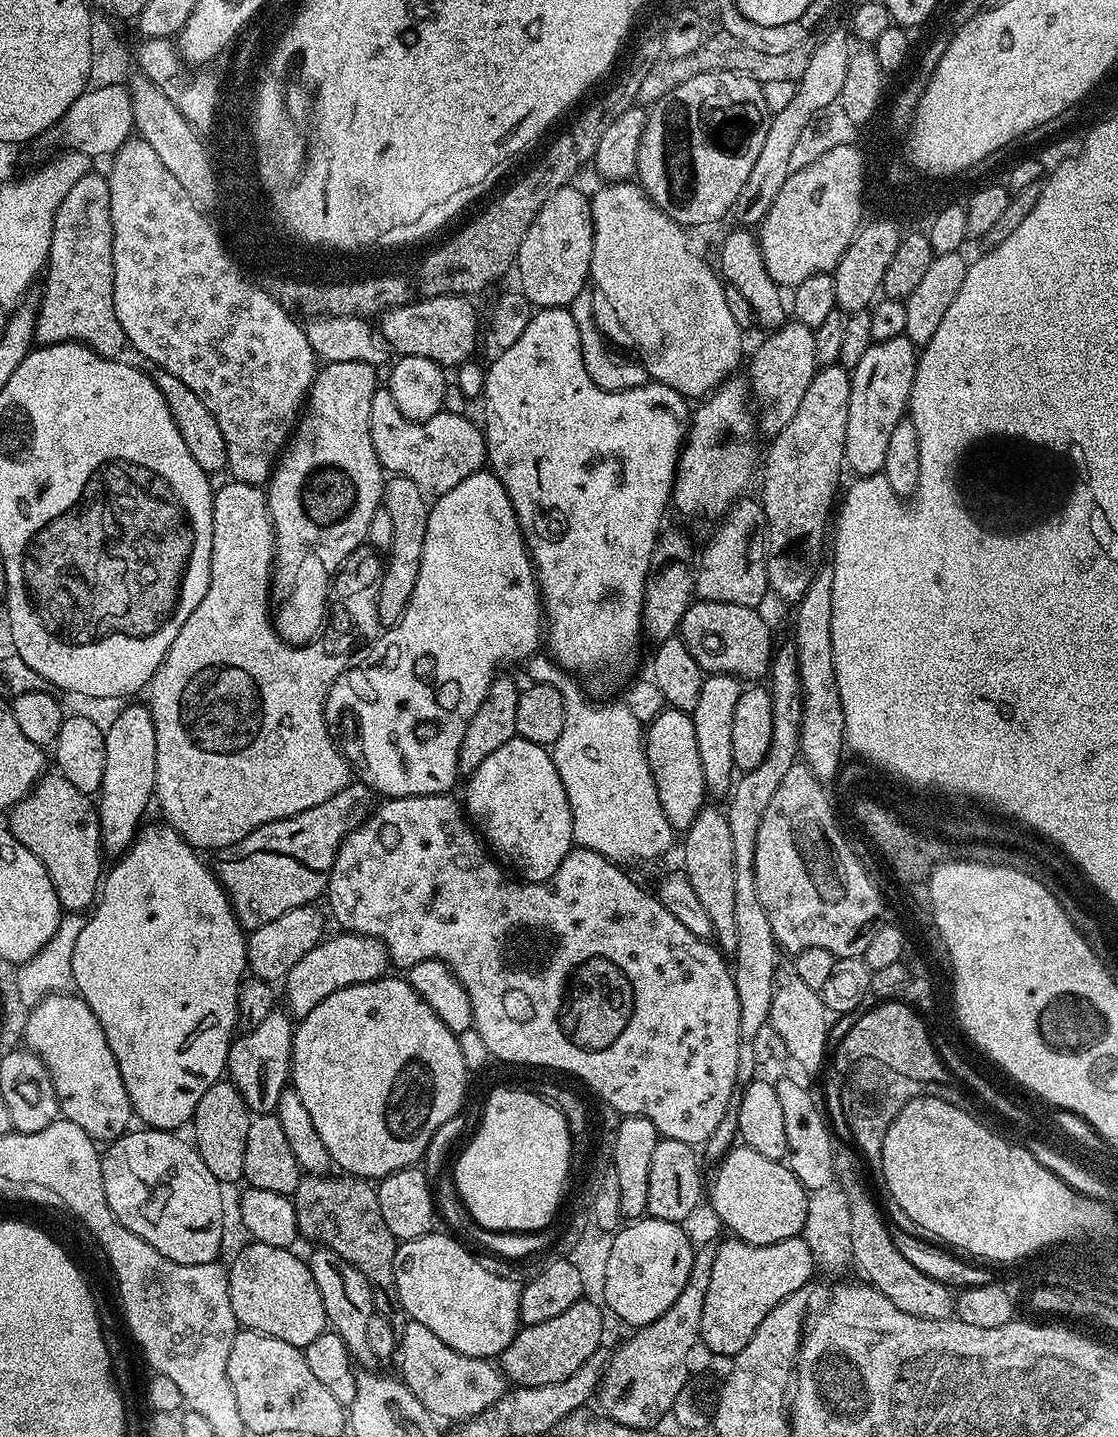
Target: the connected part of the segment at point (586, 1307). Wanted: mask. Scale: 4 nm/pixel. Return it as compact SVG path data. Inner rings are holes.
M581 1298L574 1302L574 1306L570 1306L570 1310L562 1310L562 1314L550 1318L550 1322L523 1325L510 1346L498 1357L499 1367L505 1377L513 1385L529 1388L546 1386L549 1382L562 1382L573 1376L578 1366L586 1362L586 1358L601 1351L605 1313L601 1305L597 1304L591 1304L588 1298Z

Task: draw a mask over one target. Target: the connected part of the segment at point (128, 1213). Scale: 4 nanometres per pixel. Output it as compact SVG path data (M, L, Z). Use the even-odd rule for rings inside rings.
M129 1130L124 1135L118 1137L117 1140L111 1141L103 1149L100 1161L102 1162L102 1186L106 1190L106 1202L110 1206L110 1210L114 1210L114 1214L118 1218L118 1222L122 1222L122 1226L126 1226L126 1230L130 1230L134 1234L138 1234L138 1238L142 1238L146 1242L150 1242L150 1246L154 1246L154 1250L158 1250L158 1254L166 1254L166 1258L170 1258L174 1262L182 1262L183 1264L210 1264L217 1259L216 1256L220 1252L220 1247L224 1244L224 1192L220 1180L214 1178L214 1174L210 1174L206 1162L202 1162L202 1158L198 1154L198 1150L191 1143L188 1144L172 1130L140 1130L144 1132L135 1132Z

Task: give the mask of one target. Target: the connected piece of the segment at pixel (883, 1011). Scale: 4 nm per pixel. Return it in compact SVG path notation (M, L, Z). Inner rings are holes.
M886 1000L880 1003L849 1028L839 1048L835 1049L834 1056L840 1064L842 1078L848 1076L846 1070L857 1072L864 1064L873 1063L877 1064L878 1069L905 1075L922 1086L951 1081L950 1069L940 1059L932 1034L929 1034L919 1011L904 1001Z

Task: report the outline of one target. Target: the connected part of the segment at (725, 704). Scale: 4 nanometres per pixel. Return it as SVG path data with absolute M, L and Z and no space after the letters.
M719 674L705 675L702 694L698 694L698 706L690 713L694 722L694 735L698 741L698 758L702 758L702 778L704 790L709 797L727 797L733 790L734 775L737 771L734 762L734 709L738 698L744 693L745 685L735 676Z

